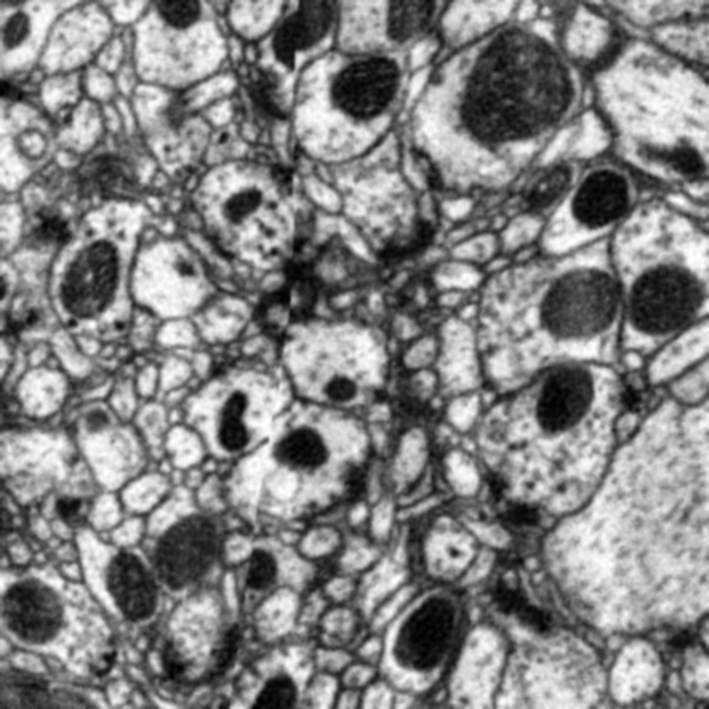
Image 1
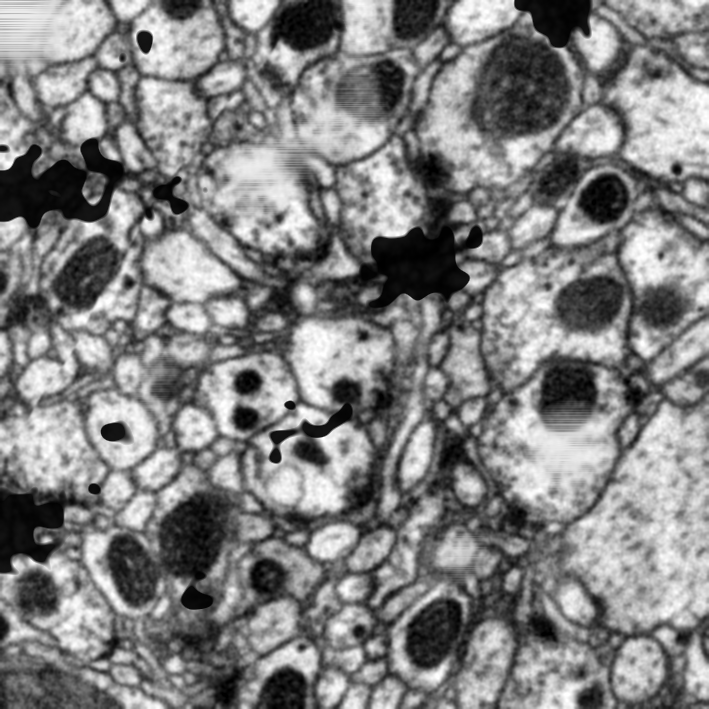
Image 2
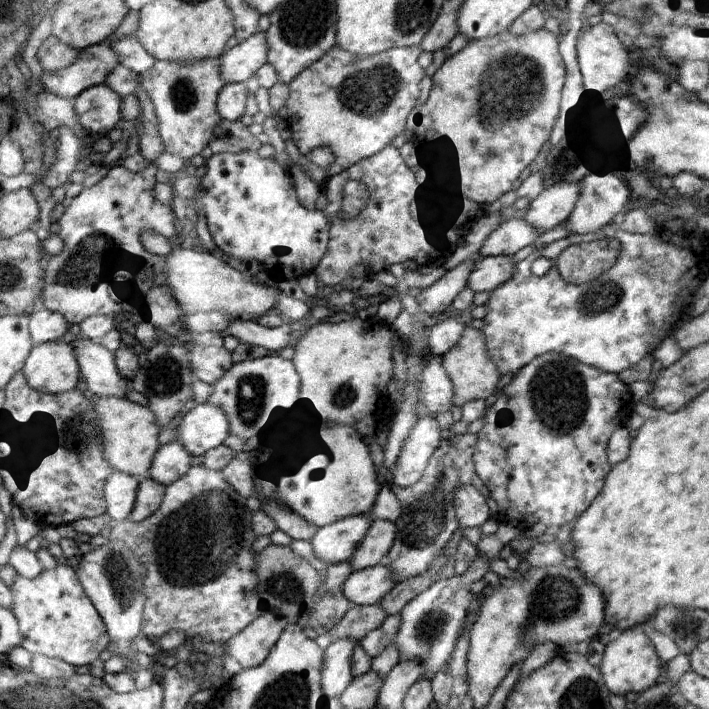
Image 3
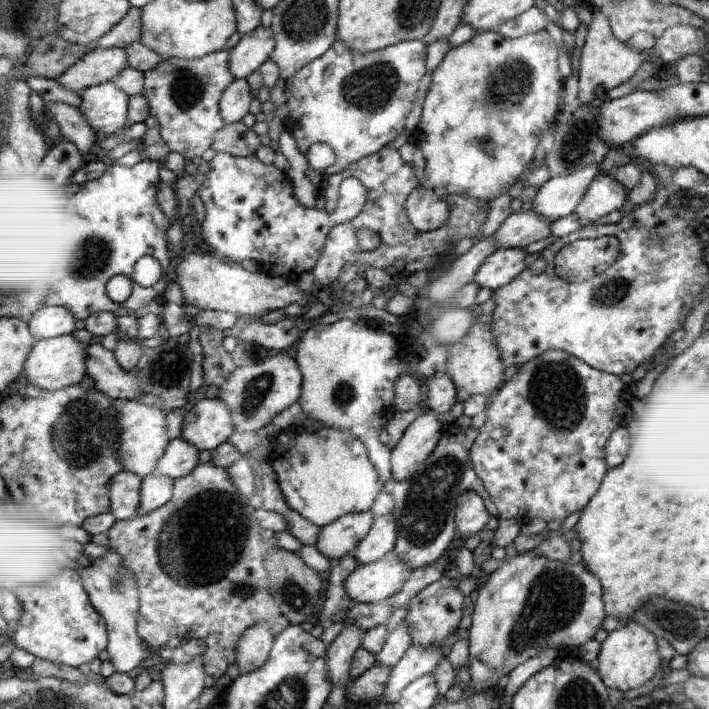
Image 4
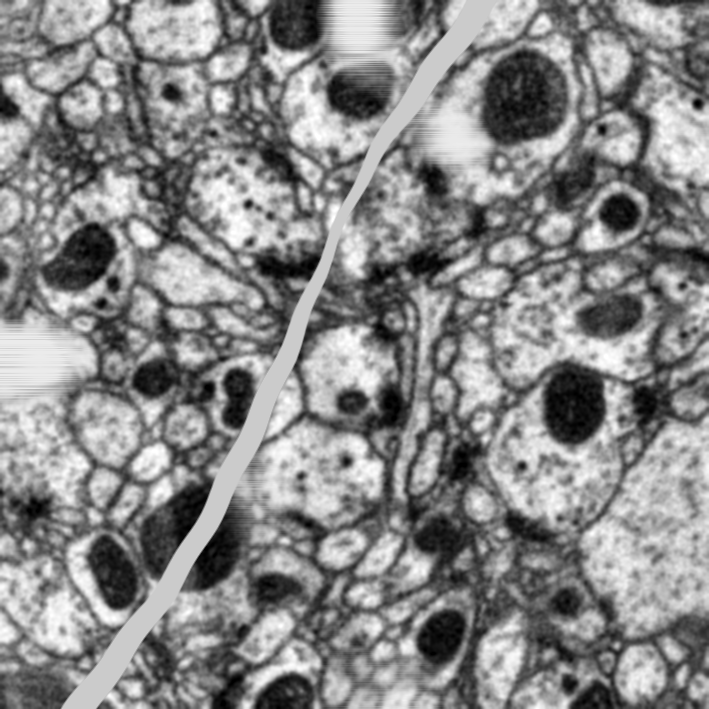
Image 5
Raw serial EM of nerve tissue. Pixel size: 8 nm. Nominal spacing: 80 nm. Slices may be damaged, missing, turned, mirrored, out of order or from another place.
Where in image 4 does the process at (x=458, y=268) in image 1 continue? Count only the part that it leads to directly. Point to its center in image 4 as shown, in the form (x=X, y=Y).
(x=503, y=266)

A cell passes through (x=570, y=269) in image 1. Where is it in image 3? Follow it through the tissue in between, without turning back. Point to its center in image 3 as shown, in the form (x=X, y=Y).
(x=610, y=324)

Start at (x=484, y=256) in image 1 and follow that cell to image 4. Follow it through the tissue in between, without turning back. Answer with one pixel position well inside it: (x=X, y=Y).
(x=521, y=230)

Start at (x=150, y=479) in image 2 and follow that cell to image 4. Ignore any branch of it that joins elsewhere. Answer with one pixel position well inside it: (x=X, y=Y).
(x=180, y=458)

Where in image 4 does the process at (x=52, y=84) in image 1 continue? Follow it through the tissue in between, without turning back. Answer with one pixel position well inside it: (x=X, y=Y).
(x=101, y=65)

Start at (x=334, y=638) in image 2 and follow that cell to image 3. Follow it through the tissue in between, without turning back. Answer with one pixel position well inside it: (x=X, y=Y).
(x=360, y=620)

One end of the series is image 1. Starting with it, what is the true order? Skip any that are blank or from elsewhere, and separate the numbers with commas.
1, 2, 5, 3, 4

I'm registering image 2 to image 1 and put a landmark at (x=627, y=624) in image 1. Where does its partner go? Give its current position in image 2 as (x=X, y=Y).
(x=630, y=627)

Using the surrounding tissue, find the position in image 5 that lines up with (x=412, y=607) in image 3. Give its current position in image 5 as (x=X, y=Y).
(x=422, y=612)

